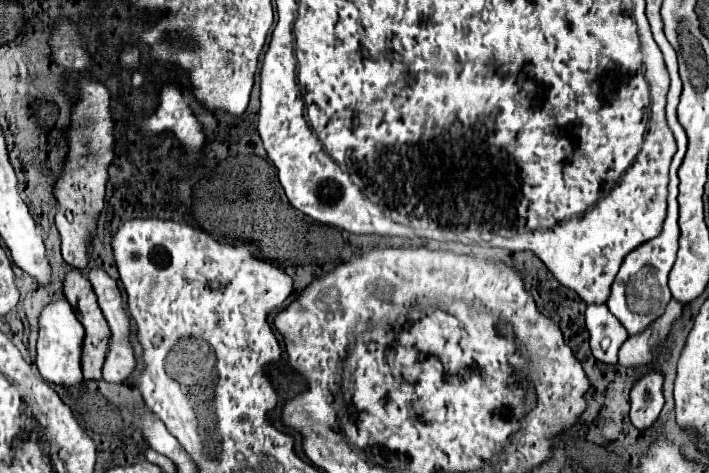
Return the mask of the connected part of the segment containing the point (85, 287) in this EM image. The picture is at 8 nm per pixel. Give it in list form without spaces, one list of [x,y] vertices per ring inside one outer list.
[[[71,268],[65,274],[63,280],[63,292],[65,298],[69,300],[69,304],[73,306],[73,312],[77,314],[77,320],[83,324],[85,328],[85,340],[83,340],[83,356],[81,356],[81,366],[83,366],[83,376],[85,380],[99,380],[101,378],[101,366],[103,366],[103,356],[107,352],[107,336],[109,336],[109,328],[107,322],[103,318],[103,312],[97,304],[97,296],[89,284],[89,280],[85,278],[85,274],[77,268]]]

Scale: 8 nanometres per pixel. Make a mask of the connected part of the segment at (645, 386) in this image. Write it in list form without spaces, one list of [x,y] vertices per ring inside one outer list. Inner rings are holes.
[[[647,370],[631,388],[631,422],[639,430],[649,428],[657,420],[663,404],[663,374],[659,370]]]

